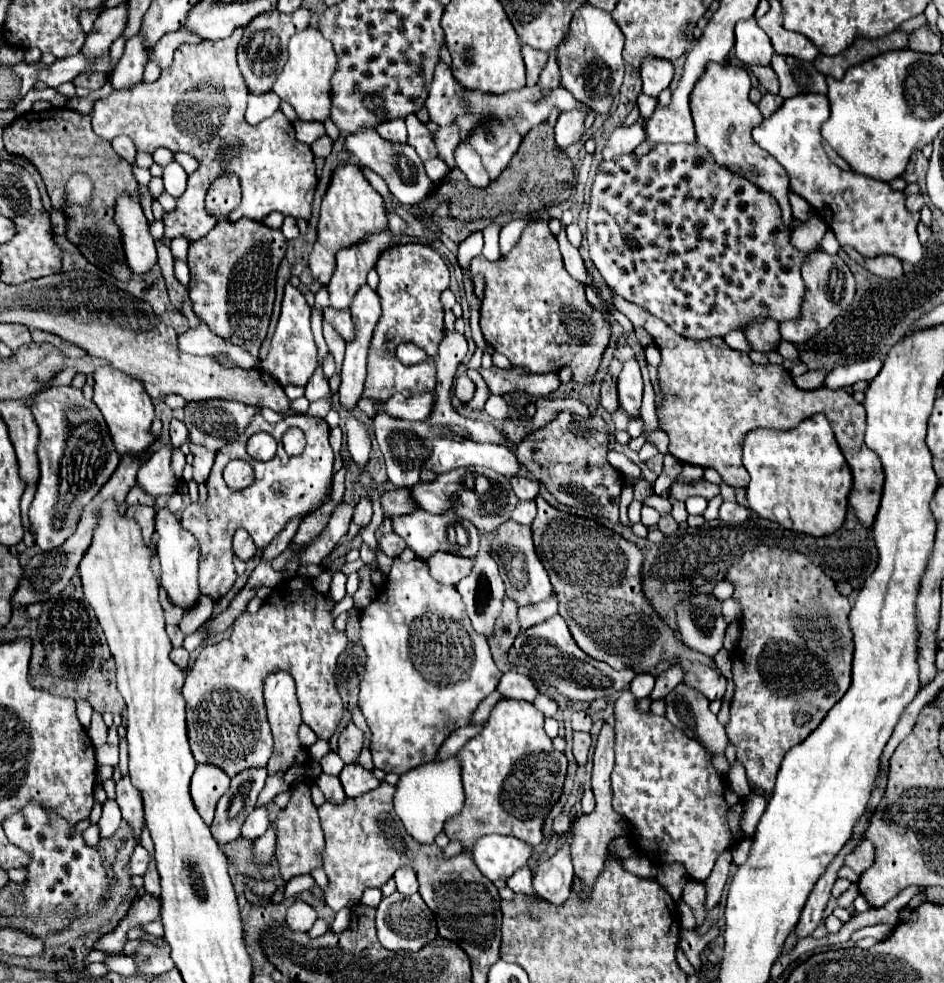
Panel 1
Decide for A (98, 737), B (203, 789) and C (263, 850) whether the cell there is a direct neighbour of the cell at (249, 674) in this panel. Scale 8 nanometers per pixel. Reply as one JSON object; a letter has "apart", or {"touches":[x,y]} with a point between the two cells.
{"A":"apart","B":{"touches":[217,766]},"C":"apart"}

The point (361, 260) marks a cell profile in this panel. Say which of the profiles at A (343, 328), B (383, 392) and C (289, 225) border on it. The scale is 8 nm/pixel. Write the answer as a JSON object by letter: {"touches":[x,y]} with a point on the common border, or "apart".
{"A":{"touches":[337,307]},"B":{"touches":[382,254]},"C":"apart"}

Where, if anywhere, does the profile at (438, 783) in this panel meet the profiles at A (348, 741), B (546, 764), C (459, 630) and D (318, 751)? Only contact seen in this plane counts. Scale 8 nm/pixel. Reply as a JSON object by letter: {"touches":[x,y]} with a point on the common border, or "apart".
{"A":"apart","B":{"touches":[462,789]},"C":{"touches":[416,766]},"D":"apart"}

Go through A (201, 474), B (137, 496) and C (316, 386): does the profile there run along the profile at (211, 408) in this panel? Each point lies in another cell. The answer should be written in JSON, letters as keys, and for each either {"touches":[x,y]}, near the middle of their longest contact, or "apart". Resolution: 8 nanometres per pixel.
{"A":{"touches":[202,447]},"B":"apart","C":"apart"}

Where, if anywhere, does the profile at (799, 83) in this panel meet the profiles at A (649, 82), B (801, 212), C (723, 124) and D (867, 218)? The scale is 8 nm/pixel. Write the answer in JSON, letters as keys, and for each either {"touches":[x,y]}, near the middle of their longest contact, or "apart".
{"A":"apart","B":"apart","C":"apart","D":{"touches":[805,93]}}

